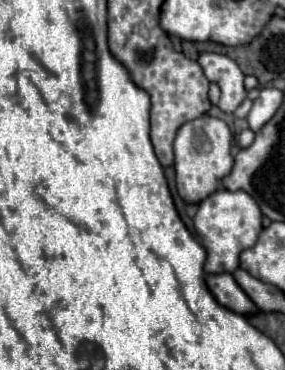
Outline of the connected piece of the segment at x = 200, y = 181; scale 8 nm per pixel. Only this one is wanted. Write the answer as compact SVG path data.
M197 117L189 123L183 123L175 135L173 153L175 153L175 171L177 171L177 191L187 203L203 201L213 193L221 179L231 171L231 129L223 119L217 117Z

